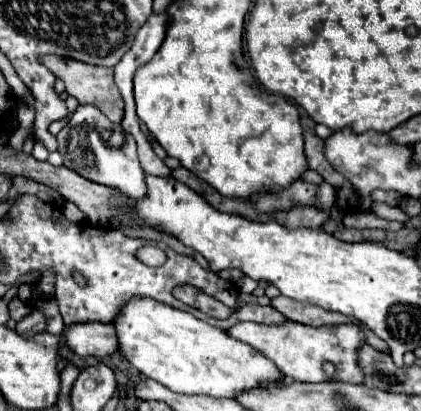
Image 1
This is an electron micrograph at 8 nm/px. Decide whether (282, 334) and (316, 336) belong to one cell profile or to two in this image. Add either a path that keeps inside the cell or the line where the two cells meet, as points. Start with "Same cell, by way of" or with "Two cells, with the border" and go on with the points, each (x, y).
Same cell, by way of (287, 327), (306, 341)

